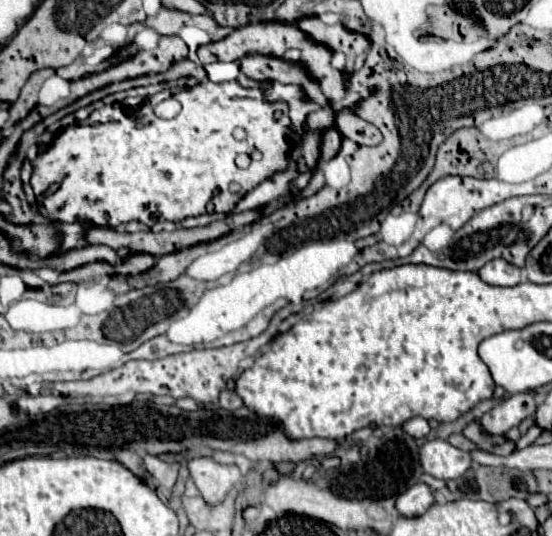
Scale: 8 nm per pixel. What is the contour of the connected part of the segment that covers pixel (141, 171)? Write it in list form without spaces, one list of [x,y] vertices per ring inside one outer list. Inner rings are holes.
[[[205,80],[205,82],[201,82],[201,84],[193,86],[193,88],[177,88],[175,86],[175,88],[165,88],[155,96],[123,98],[121,102],[115,102],[111,106],[103,106],[103,108],[95,110],[83,122],[75,122],[75,124],[65,126],[53,138],[51,146],[41,146],[39,148],[39,156],[33,162],[35,170],[33,170],[33,176],[31,176],[31,186],[33,186],[33,192],[35,192],[37,204],[39,204],[39,212],[43,216],[47,216],[49,220],[59,220],[59,222],[83,222],[83,220],[89,220],[89,222],[93,222],[95,226],[101,226],[101,228],[115,228],[115,226],[131,222],[131,220],[139,220],[139,222],[143,222],[147,226],[153,226],[153,222],[165,222],[165,220],[181,222],[181,220],[185,220],[189,216],[201,216],[201,214],[209,214],[209,212],[225,212],[225,214],[229,214],[249,190],[253,190],[265,178],[271,178],[275,172],[287,170],[287,166],[289,166],[287,156],[289,156],[289,150],[291,150],[289,136],[291,136],[291,118],[289,118],[287,102],[267,102],[261,88],[243,88],[235,80],[233,82],[221,82],[221,84],[213,84],[213,82]],[[165,98],[175,98],[181,104],[181,112],[173,120],[161,120],[153,112],[153,108]],[[239,152],[243,152],[243,154],[247,154],[251,158],[251,164],[245,170],[237,168],[237,164],[235,164],[235,158],[237,158]]]

